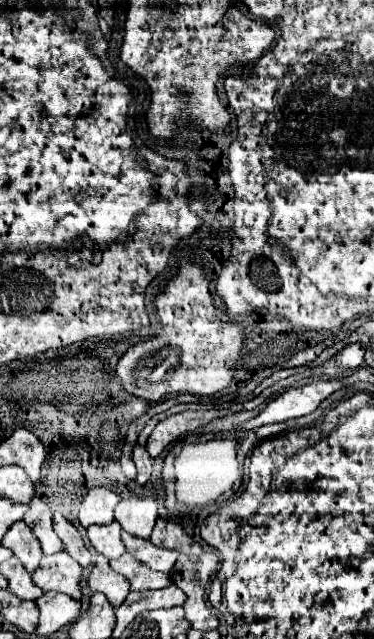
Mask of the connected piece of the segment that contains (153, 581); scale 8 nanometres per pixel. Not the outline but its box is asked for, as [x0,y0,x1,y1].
[110,553,172,591]

